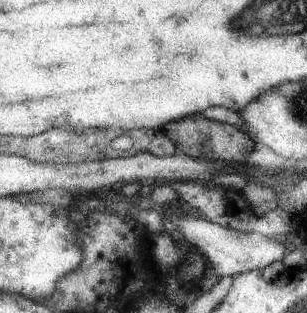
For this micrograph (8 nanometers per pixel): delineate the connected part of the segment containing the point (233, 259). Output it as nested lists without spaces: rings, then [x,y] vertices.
[[[180,201],[170,204],[168,220],[171,223],[174,222],[175,227],[186,234],[190,243],[206,255],[219,279],[225,275],[241,274],[250,270],[262,270],[272,261],[282,261],[282,258],[286,255],[284,245],[278,241],[260,235],[258,232],[243,232],[213,224],[206,218],[190,211]]]

